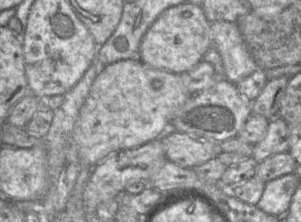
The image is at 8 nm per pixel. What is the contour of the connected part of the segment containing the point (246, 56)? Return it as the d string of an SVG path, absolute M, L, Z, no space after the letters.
M210 23L213 46L223 62L222 78L236 84L256 71L258 65L251 56L237 23Z

